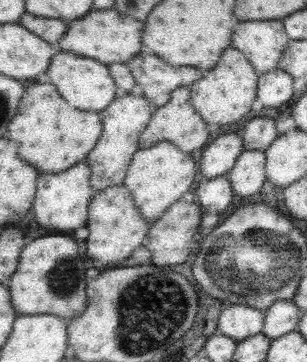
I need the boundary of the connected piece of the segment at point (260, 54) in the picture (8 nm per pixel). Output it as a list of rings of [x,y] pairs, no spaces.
[[[278,20],[238,22],[232,34],[232,48],[246,55],[258,74],[278,69],[282,53],[290,41],[282,22]]]

